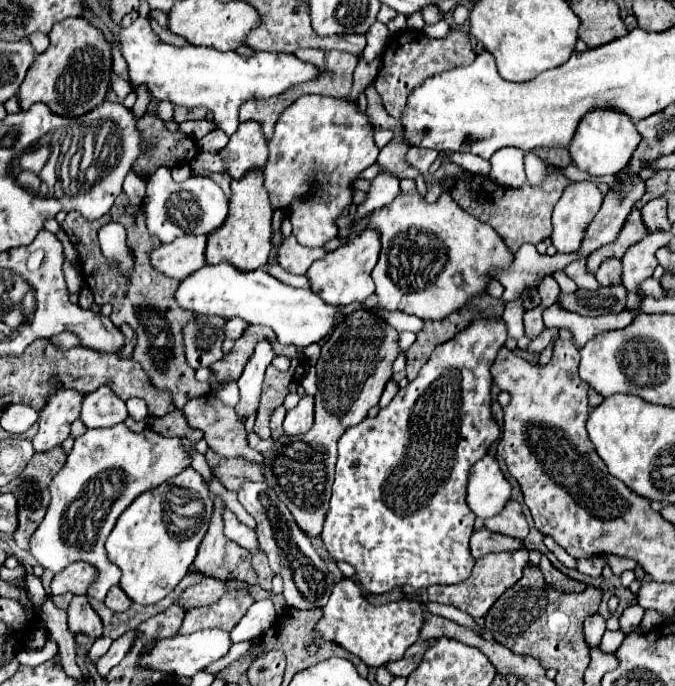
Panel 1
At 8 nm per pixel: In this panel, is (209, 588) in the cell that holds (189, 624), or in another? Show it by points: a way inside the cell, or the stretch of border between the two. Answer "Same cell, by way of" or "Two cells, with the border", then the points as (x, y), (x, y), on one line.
Two cells, with the border (187, 610), (203, 606), (210, 606), (211, 604), (217, 603), (225, 595), (225, 592), (227, 592), (229, 580)

